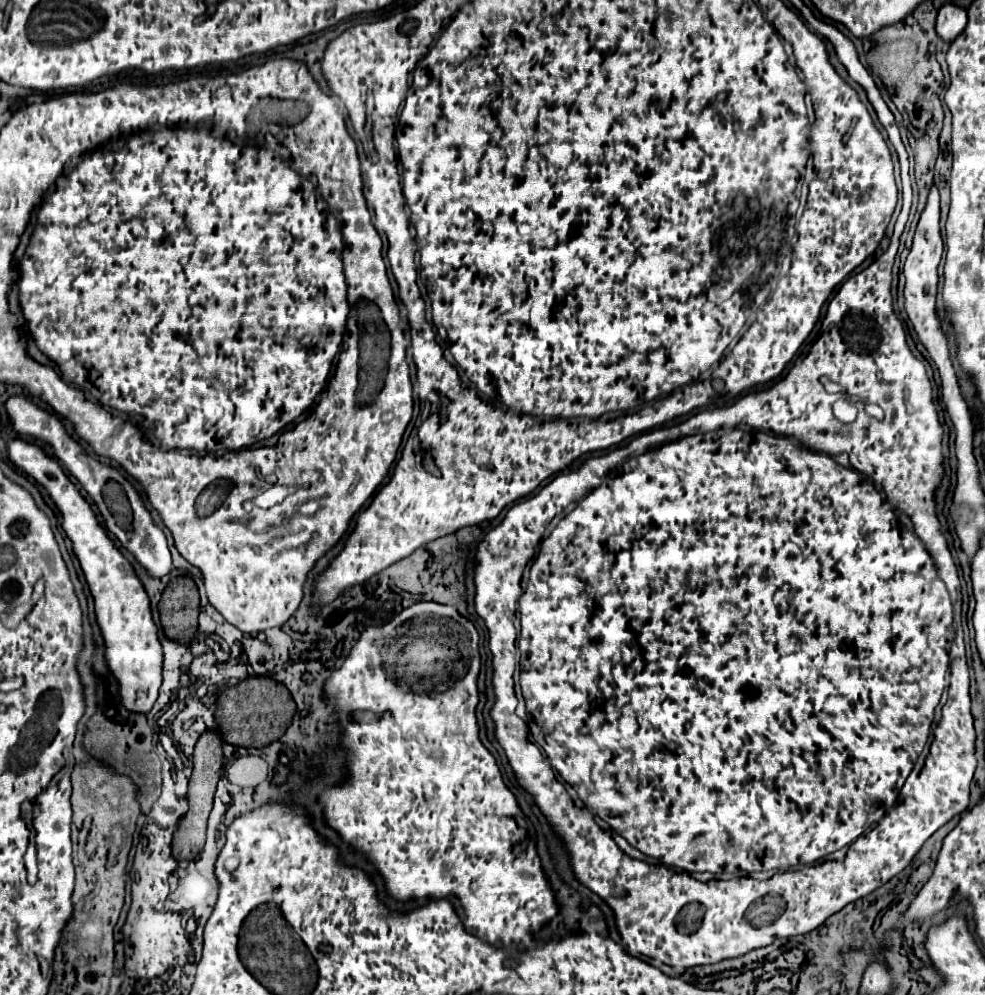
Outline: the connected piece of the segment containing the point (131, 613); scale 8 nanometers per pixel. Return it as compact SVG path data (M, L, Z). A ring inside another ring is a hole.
M15 437L9 443L9 459L27 475L31 475L39 485L43 485L59 507L63 515L63 529L73 543L73 551L81 563L89 591L95 599L95 615L105 639L107 665L119 681L121 701L129 711L149 713L163 679L163 645L159 641L159 629L153 621L147 591L133 573L125 575L121 571L121 567L127 563L123 553L99 525L89 501L81 495L81 491L53 457L47 457L41 447Z

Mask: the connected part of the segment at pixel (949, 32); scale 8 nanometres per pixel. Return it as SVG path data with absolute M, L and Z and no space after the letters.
M943 5L937 15L937 35L951 43L959 33L963 33L967 25L967 11L957 7L957 5Z

